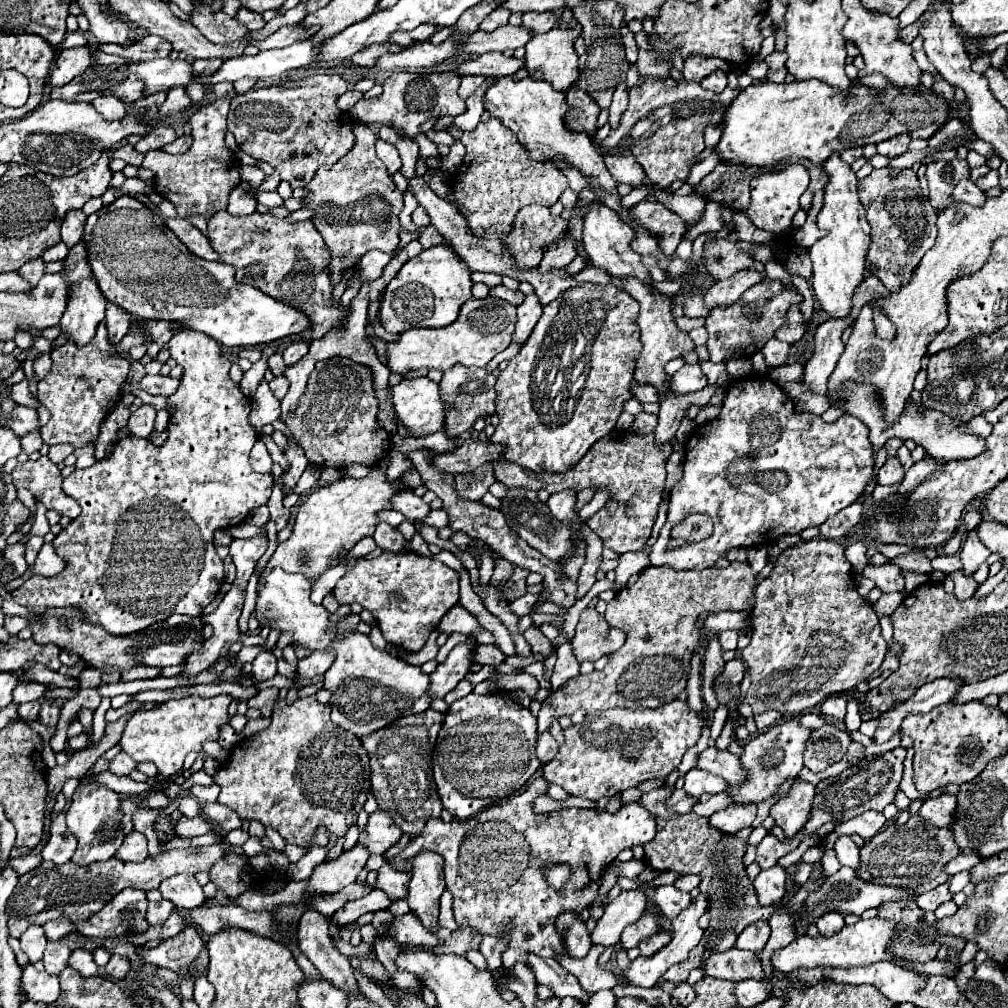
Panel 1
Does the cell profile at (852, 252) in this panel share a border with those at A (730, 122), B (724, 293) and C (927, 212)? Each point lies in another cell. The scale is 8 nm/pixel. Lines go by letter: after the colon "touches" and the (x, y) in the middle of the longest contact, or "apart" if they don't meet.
A: touches (828, 156)
B: apart
C: touches (867, 222)

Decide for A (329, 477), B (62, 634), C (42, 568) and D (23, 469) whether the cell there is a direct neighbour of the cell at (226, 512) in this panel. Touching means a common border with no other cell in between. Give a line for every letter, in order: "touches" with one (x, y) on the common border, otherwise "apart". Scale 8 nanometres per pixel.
A: apart
B: touches (110, 632)
C: touches (43, 575)
D: touches (71, 498)

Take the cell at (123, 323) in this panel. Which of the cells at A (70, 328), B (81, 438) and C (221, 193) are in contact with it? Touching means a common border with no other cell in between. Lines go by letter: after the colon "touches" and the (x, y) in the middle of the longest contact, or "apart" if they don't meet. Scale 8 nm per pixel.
A: touches (105, 310)
B: touches (107, 333)
C: apart

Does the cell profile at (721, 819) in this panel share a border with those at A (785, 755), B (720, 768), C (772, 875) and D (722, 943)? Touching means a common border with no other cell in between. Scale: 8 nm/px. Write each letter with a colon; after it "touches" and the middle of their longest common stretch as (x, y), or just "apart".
A: touches (745, 803)
B: apart
C: apart
D: touches (719, 829)

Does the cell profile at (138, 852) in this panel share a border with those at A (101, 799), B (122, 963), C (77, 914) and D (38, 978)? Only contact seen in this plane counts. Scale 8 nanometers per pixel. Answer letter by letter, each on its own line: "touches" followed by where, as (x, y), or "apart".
A: touches (119, 845)
B: apart
C: touches (130, 861)
D: apart

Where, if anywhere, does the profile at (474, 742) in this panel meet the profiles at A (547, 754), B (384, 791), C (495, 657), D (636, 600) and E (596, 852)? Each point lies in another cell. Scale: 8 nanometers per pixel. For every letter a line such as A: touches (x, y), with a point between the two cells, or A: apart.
A: touches (535, 752)
B: touches (431, 764)
C: apart
D: touches (536, 726)
E: touches (490, 805)

